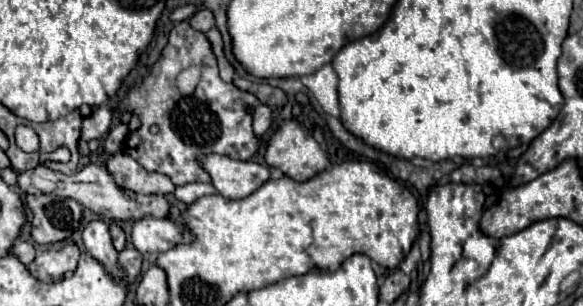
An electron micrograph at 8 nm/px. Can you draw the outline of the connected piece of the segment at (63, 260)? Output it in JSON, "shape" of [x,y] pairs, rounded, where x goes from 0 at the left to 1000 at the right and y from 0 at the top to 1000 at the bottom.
{"shape":[[[127,794],[106,807],[106,814],[86,814],[62,833],[62,846],[48,866],[51,892],[75,925],[89,925],[103,912],[110,892],[123,886],[134,866],[137,820]]]}

